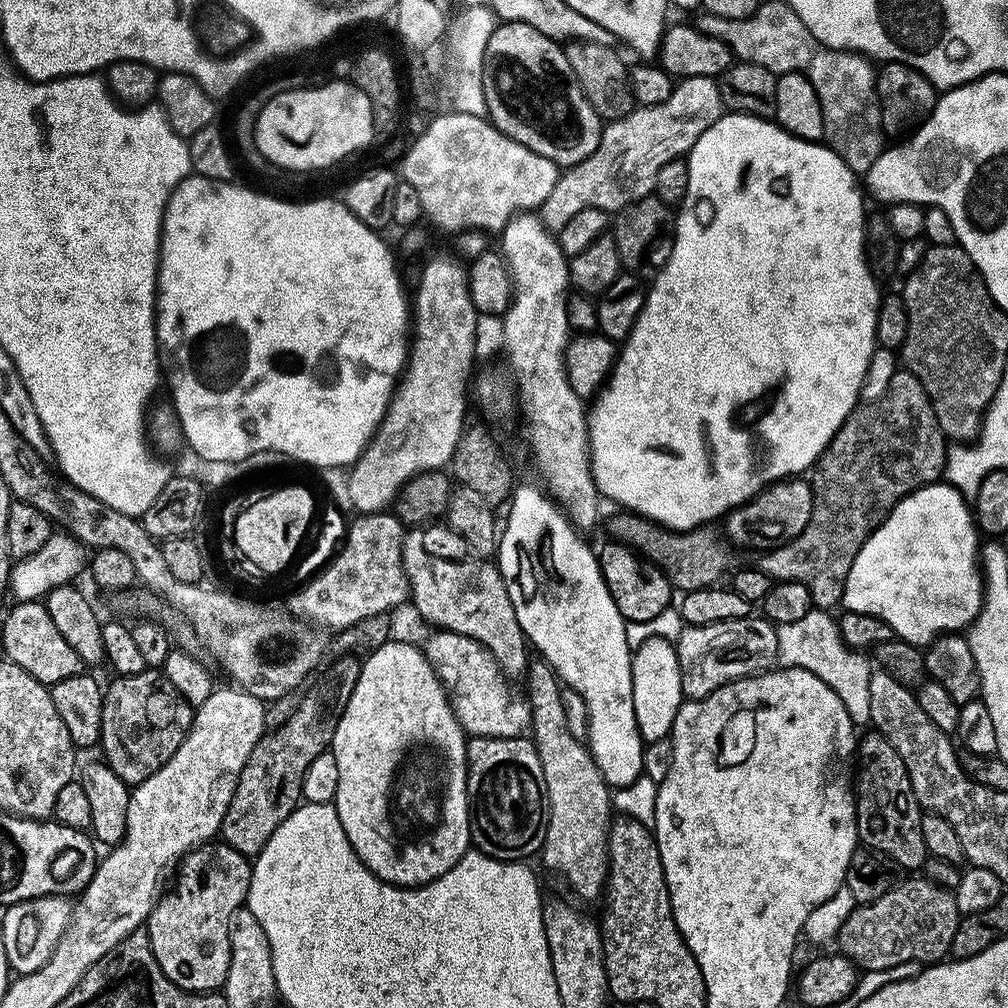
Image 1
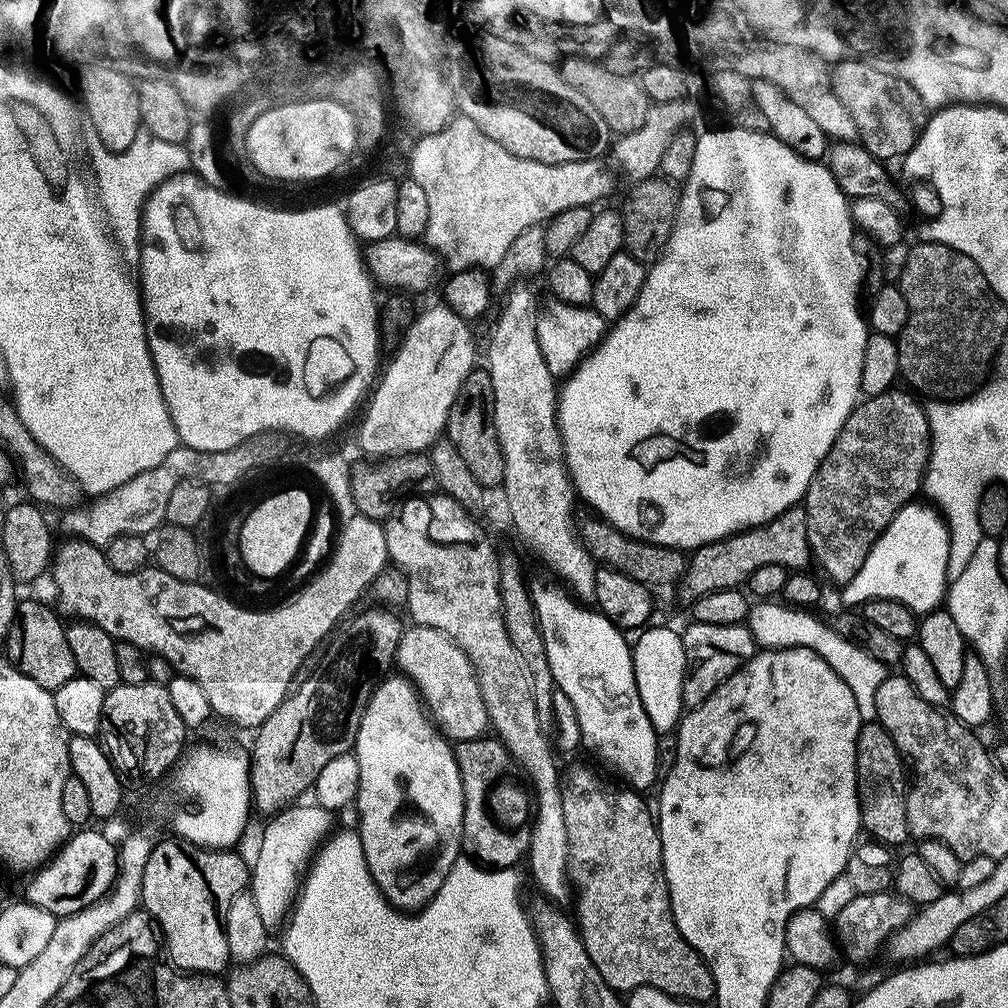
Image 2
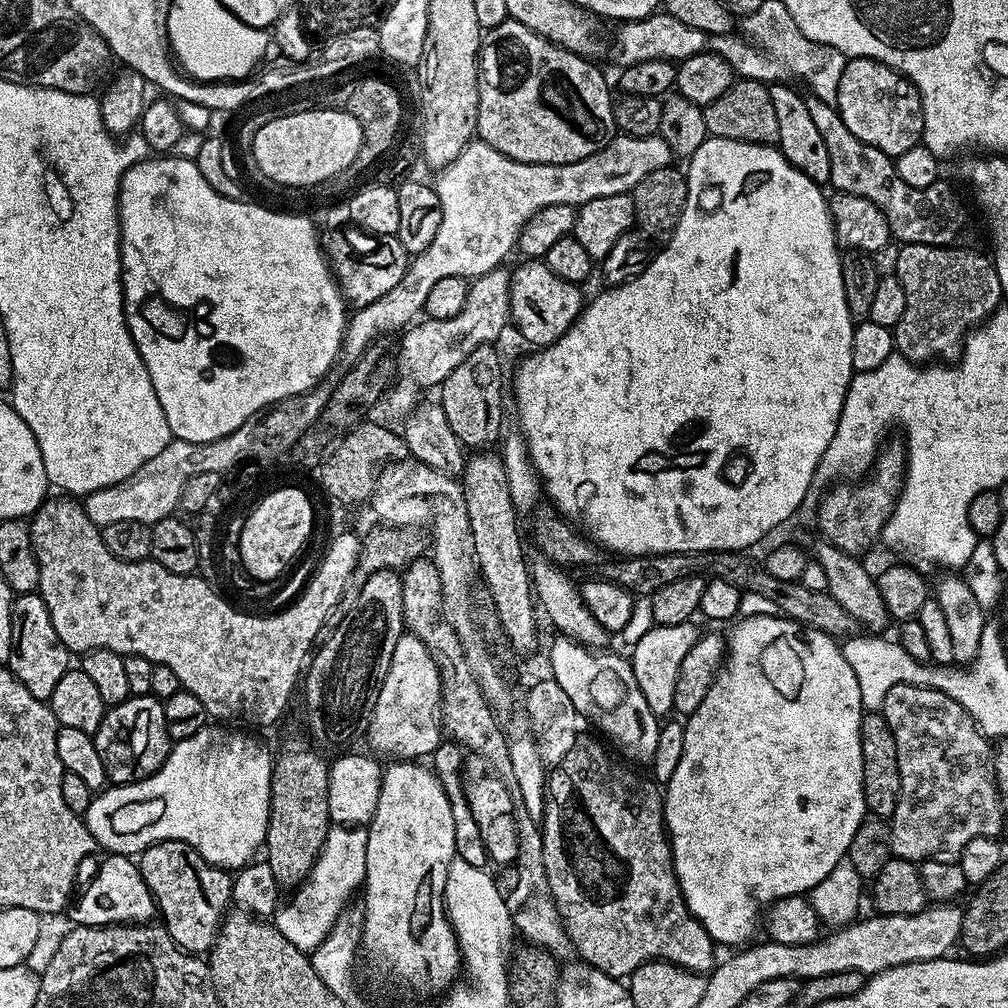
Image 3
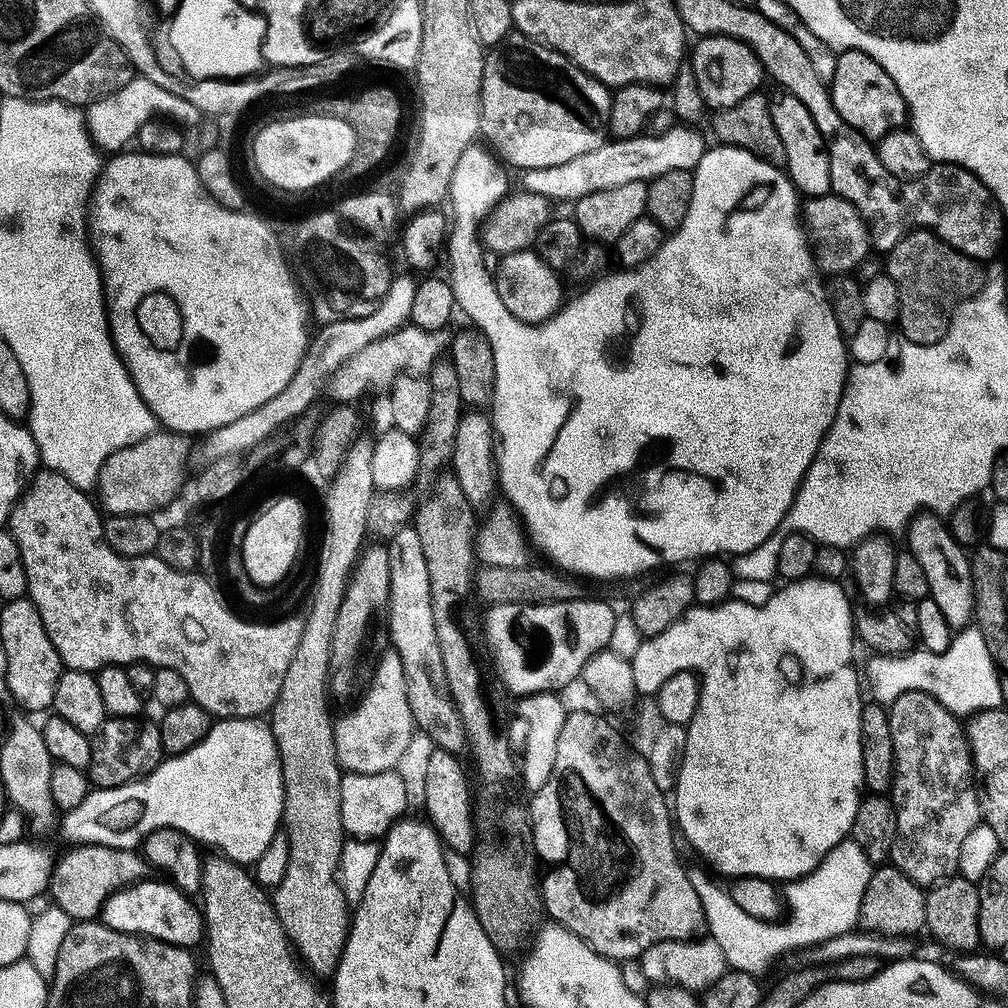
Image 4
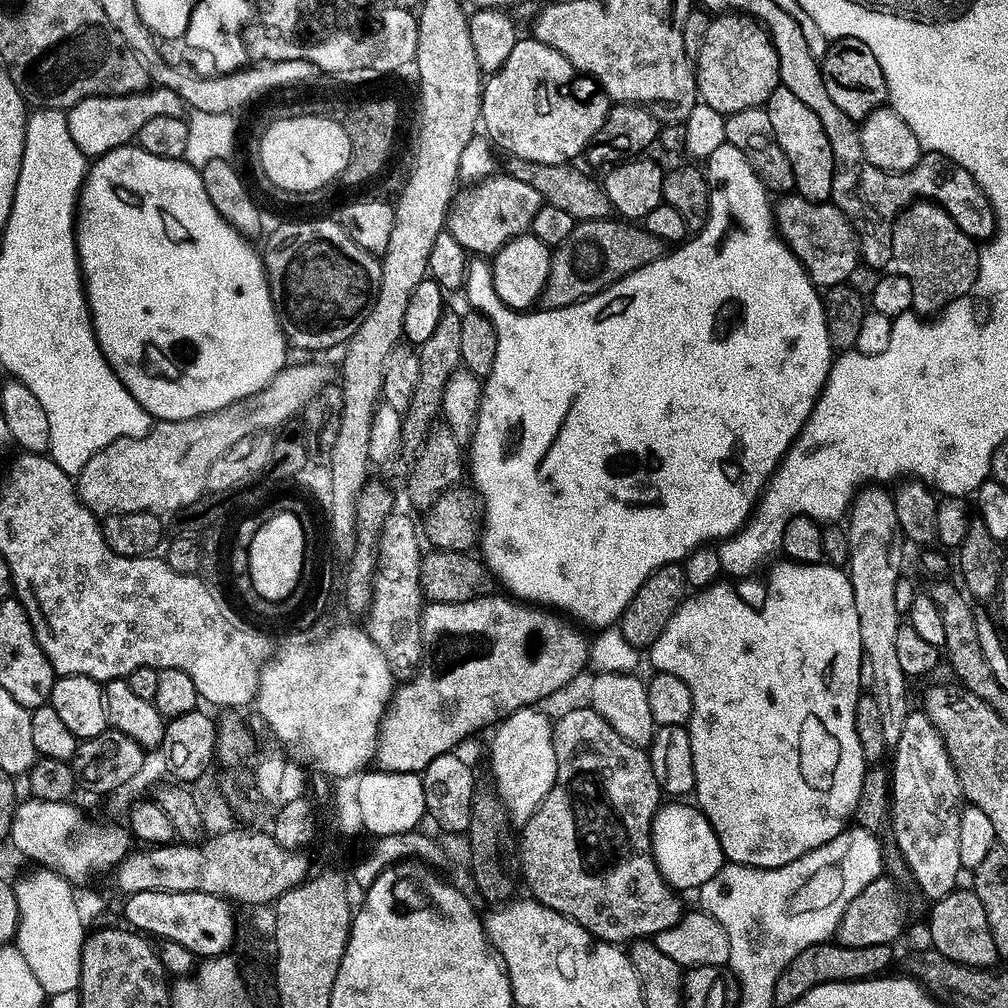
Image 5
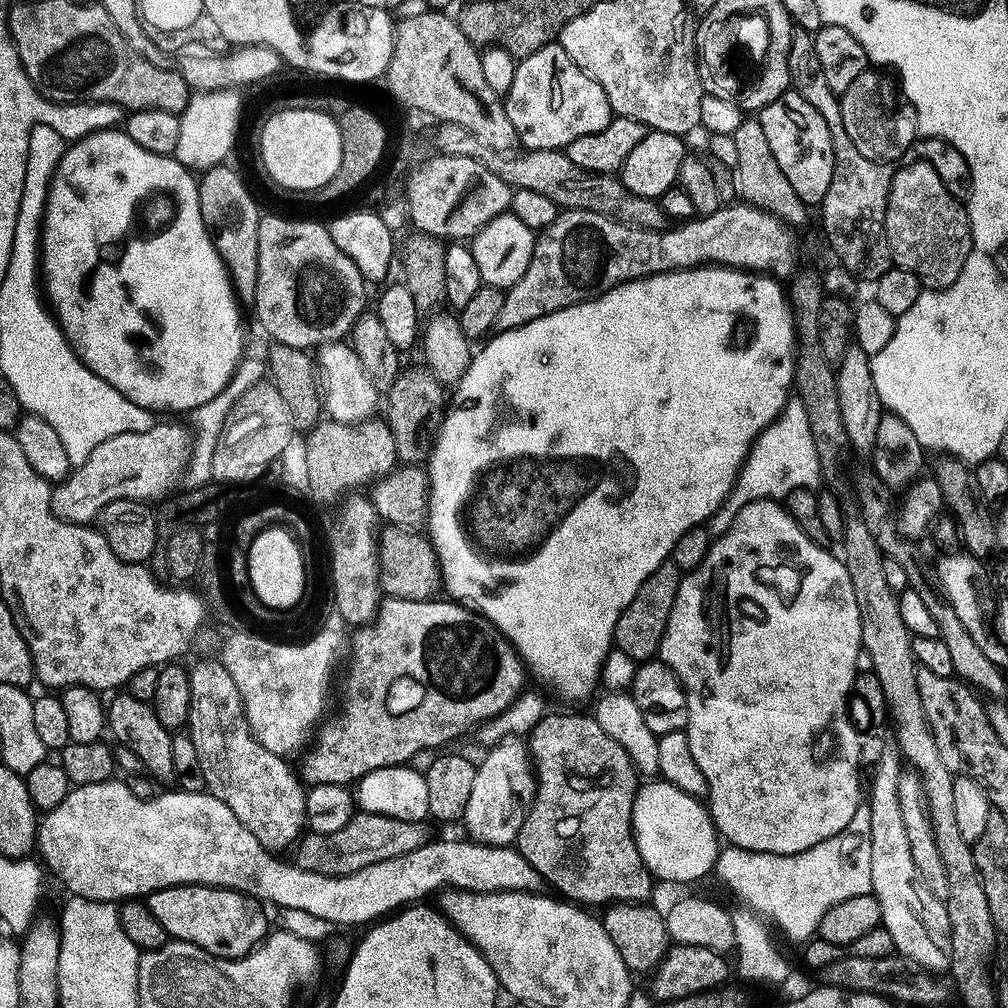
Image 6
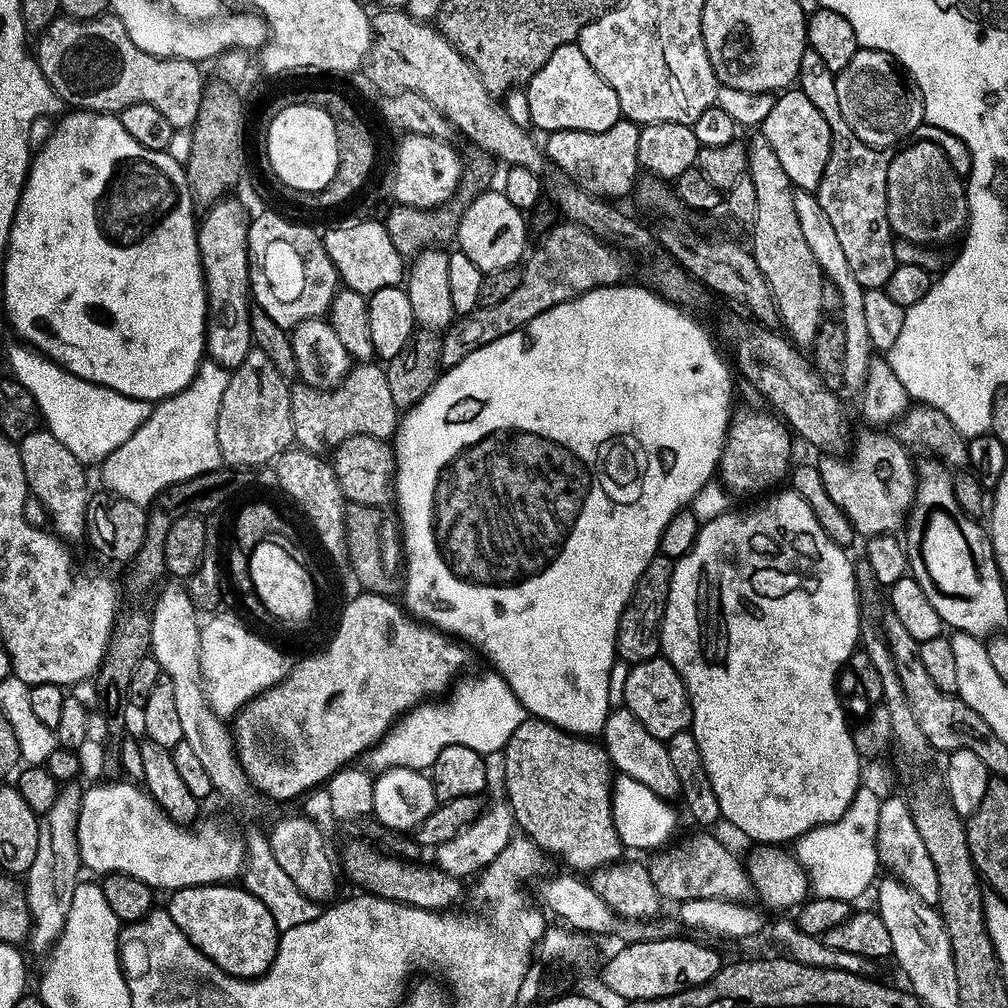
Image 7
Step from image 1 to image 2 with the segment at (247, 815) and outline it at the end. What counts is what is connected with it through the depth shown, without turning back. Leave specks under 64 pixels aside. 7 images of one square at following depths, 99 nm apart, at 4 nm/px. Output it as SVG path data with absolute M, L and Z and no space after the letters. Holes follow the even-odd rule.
M372 606L365 616L360 616L357 620L349 619L329 643L321 669L310 678L310 682L299 685L284 701L284 705L255 733L256 745L250 748L252 802L255 811L260 811L264 818L276 816L285 808L295 805L301 799L299 796L304 796L307 792L309 795L315 789L322 770L334 759L342 758L355 749L358 730L362 726L362 718L370 706L372 695L396 664L400 637L406 631L405 625L400 625L396 616L399 615L395 611Z

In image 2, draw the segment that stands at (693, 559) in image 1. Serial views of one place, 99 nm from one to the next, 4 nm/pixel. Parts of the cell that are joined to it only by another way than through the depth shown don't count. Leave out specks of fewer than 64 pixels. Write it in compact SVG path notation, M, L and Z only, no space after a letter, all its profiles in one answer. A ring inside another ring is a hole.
M591 519L579 521L578 535L597 565L614 570L618 574L626 574L626 578L634 578L634 582L642 582L653 590L675 589L684 579L689 557L681 549L647 544L644 540L636 540L634 537L626 535L613 524L607 524L605 520Z

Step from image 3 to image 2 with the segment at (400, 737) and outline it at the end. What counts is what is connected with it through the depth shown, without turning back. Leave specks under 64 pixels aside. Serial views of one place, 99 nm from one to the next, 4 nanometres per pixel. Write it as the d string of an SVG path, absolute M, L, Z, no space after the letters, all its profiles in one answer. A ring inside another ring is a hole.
M409 627L400 637L396 664L399 671L415 684L427 711L449 741L478 740L487 733L484 731L489 731L486 702L474 666L464 651L446 638L446 634L433 628Z

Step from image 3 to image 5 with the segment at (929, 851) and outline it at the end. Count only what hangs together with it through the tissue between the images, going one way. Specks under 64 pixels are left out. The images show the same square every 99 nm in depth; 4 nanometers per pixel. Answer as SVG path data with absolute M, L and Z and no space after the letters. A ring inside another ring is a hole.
M922 710L909 711L906 730L902 730L902 738L894 749L894 756L896 761L890 764L890 826L896 830L896 842L917 886L929 896L929 901L935 902L961 887L960 875L965 871L961 853L962 814L966 807L962 782L958 782L958 770L954 770L954 762L942 742L942 734L938 734L934 722L930 722L930 718Z

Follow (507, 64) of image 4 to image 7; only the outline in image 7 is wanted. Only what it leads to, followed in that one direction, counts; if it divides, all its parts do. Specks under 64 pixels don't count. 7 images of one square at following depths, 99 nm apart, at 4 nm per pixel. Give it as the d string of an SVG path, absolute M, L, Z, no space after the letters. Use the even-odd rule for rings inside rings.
M579 43L562 46L526 86L530 98L530 116L532 123L544 134L553 132L605 132L620 123L620 103L618 94L590 66L586 54L582 54Z

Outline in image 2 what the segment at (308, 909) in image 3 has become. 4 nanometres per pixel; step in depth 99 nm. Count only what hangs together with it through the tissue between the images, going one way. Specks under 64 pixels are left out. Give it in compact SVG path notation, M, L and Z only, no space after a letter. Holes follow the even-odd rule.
M295 804L285 808L265 823L267 826L262 844L252 866L250 892L258 906L259 916L269 930L276 929L278 925L281 927L291 915L303 876L311 867L323 842L333 831L333 813L317 804L302 805Z

